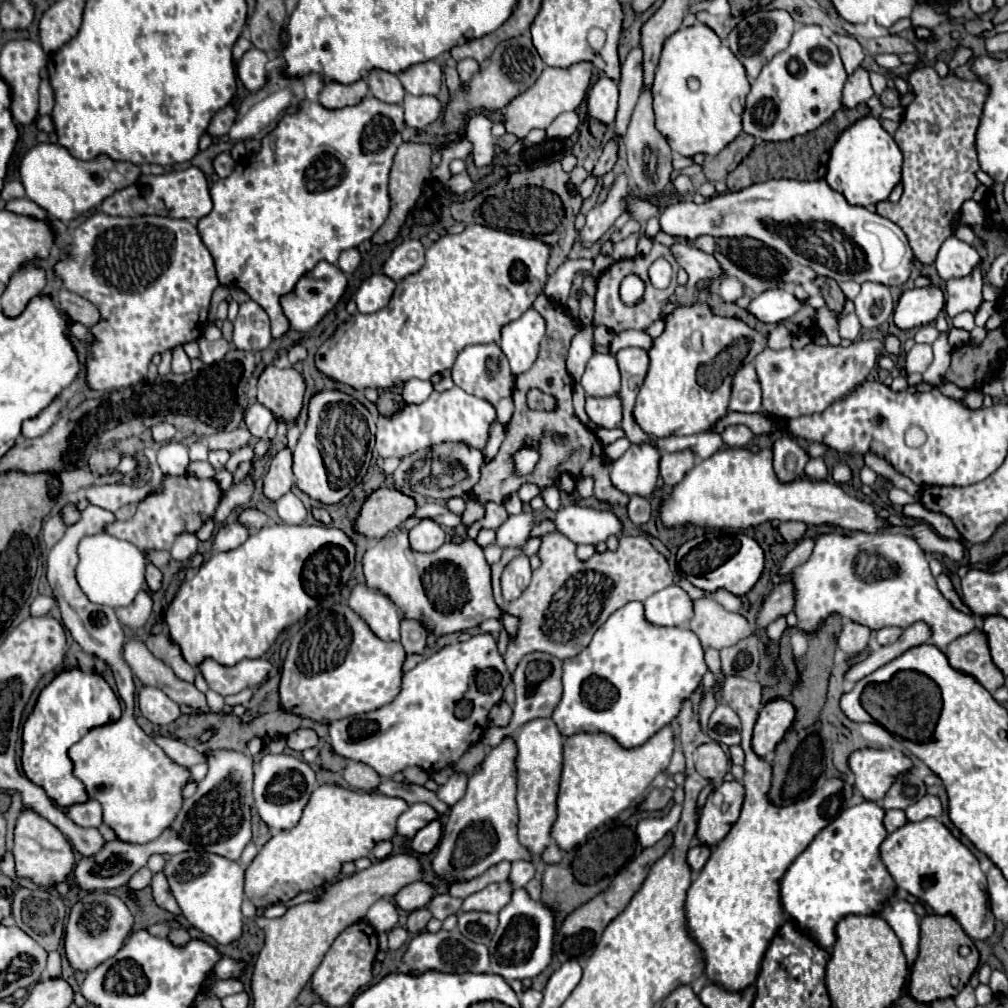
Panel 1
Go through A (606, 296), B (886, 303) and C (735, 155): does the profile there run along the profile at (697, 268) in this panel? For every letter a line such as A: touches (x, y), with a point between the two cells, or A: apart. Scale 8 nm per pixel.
A: touches (674, 258)
B: apart
C: apart

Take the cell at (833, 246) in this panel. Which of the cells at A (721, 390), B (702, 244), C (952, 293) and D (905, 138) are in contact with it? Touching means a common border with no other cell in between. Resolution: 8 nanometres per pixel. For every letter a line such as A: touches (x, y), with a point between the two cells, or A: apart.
A: apart
B: touches (705, 234)
C: apart
D: touches (901, 229)

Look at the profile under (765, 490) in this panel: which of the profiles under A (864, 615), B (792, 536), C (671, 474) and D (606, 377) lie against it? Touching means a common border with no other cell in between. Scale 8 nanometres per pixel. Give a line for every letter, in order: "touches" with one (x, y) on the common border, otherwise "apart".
A: touches (861, 532)
B: touches (795, 520)
C: touches (683, 476)
D: apart

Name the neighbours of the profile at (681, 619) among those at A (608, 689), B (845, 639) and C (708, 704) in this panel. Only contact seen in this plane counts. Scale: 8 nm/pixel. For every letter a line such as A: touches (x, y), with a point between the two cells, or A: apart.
A: touches (659, 624)
B: apart
C: apart

